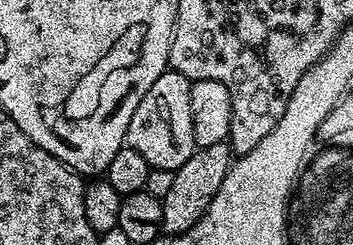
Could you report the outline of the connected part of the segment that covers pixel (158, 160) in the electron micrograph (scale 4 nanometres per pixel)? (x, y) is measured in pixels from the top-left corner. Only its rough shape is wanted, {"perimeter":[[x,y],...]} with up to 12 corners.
{"perimeter":[[168,70],[129,118],[126,147],[176,172],[195,153],[189,90]]}

